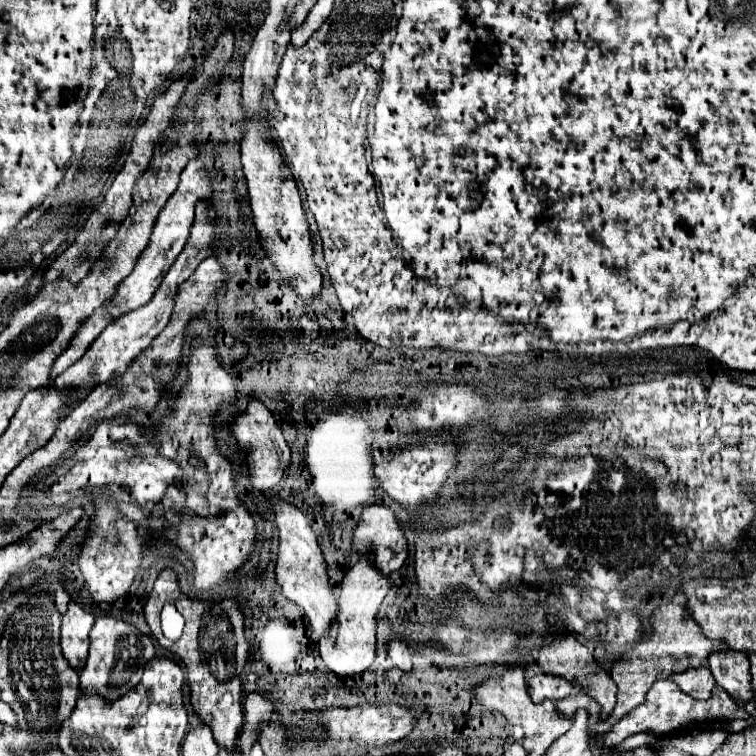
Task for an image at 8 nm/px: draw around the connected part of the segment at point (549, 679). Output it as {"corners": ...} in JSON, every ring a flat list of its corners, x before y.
{"corners":[[537,673,527,681,527,689,529,689,529,697,535,703,541,703,545,699,549,699,549,701,565,699,565,697,569,697,569,695,573,695,577,691,577,685,565,681,563,677]]}

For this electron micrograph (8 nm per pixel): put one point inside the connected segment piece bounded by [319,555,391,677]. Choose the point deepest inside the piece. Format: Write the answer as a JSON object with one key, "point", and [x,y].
{"point":[350,649]}

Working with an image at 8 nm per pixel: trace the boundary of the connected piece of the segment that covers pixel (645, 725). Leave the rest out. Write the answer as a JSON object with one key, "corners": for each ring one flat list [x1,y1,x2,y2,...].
{"corners":[[663,679,663,681,655,681,653,687,649,689,645,701,635,707,631,713,627,713,615,727,611,733,607,733,607,737,603,737,601,741,605,741,607,745,619,745,621,741,625,741,627,737,635,735,635,733,641,733,641,731,647,731,647,729,653,729,657,735,667,735,671,733,673,729,679,729,681,725,687,725,691,721,719,721,719,719,741,719,741,717,747,717,745,709,737,707,737,703,729,697,727,691,715,687,711,699,707,701,697,701,693,697,689,697,687,693,683,693,671,679]]}

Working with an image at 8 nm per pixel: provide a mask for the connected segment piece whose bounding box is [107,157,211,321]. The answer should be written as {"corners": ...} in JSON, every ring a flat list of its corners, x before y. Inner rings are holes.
{"corners":[[195,157,193,161,187,163,187,167,183,169,181,173,181,183,177,187,177,191,169,197,169,201,165,203,165,207,161,209,157,221,155,221,155,227,153,227,153,233,151,233,151,239,149,239,149,245,141,251,141,255,137,257,137,265,135,269,131,271,129,277,125,277,121,281,121,285,117,287,115,295,113,295,113,301,107,309,109,317,113,321,117,321,119,317,123,317,125,313,129,311,135,311,143,305,147,305,151,301,151,297,155,295,157,287,161,285,165,273,169,271,169,267,175,263,177,255,183,251,183,245,187,243,189,239,189,229,193,225,193,217,195,217,195,205,205,199,207,195,211,195,211,185,207,181,207,171,201,163,199,157]]}

